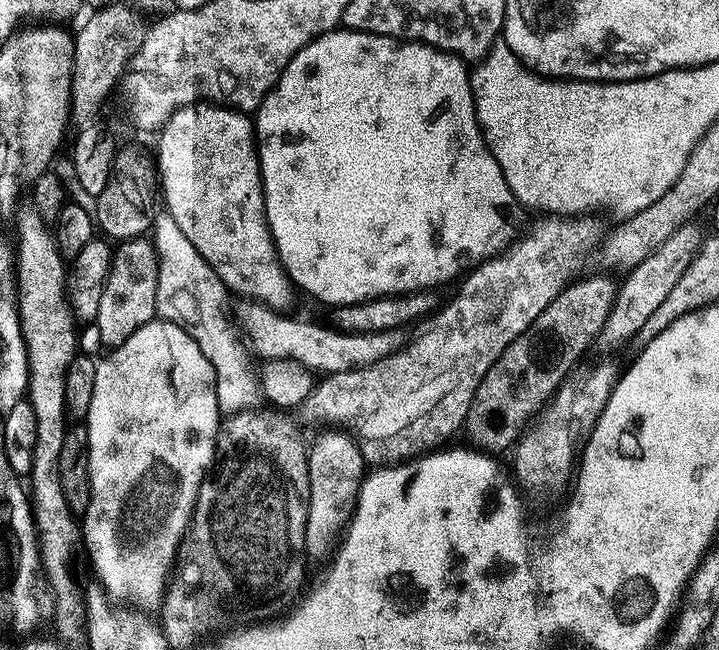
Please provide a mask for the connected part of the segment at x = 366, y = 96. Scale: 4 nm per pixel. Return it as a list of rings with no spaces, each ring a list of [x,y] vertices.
[[[341,27],[322,34],[317,40],[311,40],[286,66],[286,70],[278,78],[278,82],[268,92],[268,97],[261,102],[254,113],[254,135],[259,141],[258,155],[260,158],[260,178],[264,181],[264,213],[268,219],[268,228],[272,231],[272,238],[276,241],[276,250],[280,254],[280,261],[284,263],[285,271],[289,280],[304,292],[317,296],[327,306],[339,306],[341,304],[359,304],[362,300],[375,300],[378,296],[398,296],[421,290],[433,290],[439,284],[447,280],[463,277],[465,273],[483,264],[484,261],[499,256],[505,248],[509,247],[508,220],[500,213],[500,203],[504,196],[509,195],[508,184],[504,180],[502,170],[498,162],[490,154],[490,150],[484,147],[484,134],[480,131],[480,123],[476,120],[476,99],[472,97],[472,81],[470,79],[470,68],[465,61],[456,56],[453,52],[447,52],[443,48],[435,48],[430,44],[421,44],[414,40],[396,40],[392,36],[383,36],[378,32],[361,32],[350,28]]]

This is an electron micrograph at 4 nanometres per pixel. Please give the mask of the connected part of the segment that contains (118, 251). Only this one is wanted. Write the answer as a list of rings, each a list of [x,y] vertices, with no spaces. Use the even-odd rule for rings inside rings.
[[[133,238],[117,243],[112,253],[112,268],[108,271],[106,286],[98,306],[94,324],[100,328],[105,349],[117,348],[134,330],[146,326],[146,322],[157,319],[156,287],[160,257],[151,239]]]

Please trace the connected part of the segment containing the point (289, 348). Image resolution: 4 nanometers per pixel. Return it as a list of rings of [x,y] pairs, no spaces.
[[[244,302],[240,308],[239,321],[246,329],[247,337],[255,351],[264,355],[265,361],[276,359],[298,360],[302,365],[322,374],[349,372],[355,368],[369,368],[374,362],[399,352],[406,343],[405,329],[391,328],[370,334],[350,334],[335,327],[323,328],[320,324],[311,324],[308,320],[295,320],[292,316],[284,316],[283,311],[268,308],[259,302]]]

